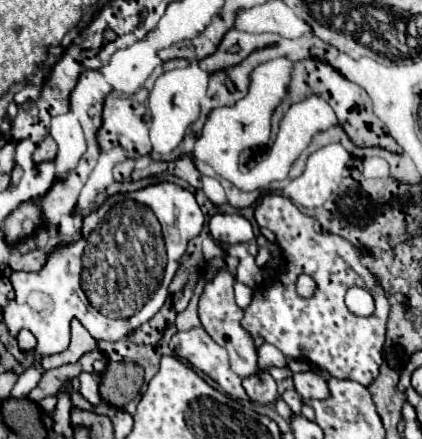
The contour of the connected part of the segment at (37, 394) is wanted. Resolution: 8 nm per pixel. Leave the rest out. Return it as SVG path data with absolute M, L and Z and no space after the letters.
M95 349L90 353L90 368L86 369L79 364L67 364L63 365L63 367L57 367L57 369L51 369L51 371L45 371L43 375L41 375L41 381L37 383L37 387L29 393L29 399L31 401L41 401L43 397L49 397L49 395L59 395L59 391L71 381L74 377L78 377L79 373L83 371L93 372L93 362L97 359L101 359L101 361L105 361L108 363L108 358L103 353L103 351L98 351L99 349Z

